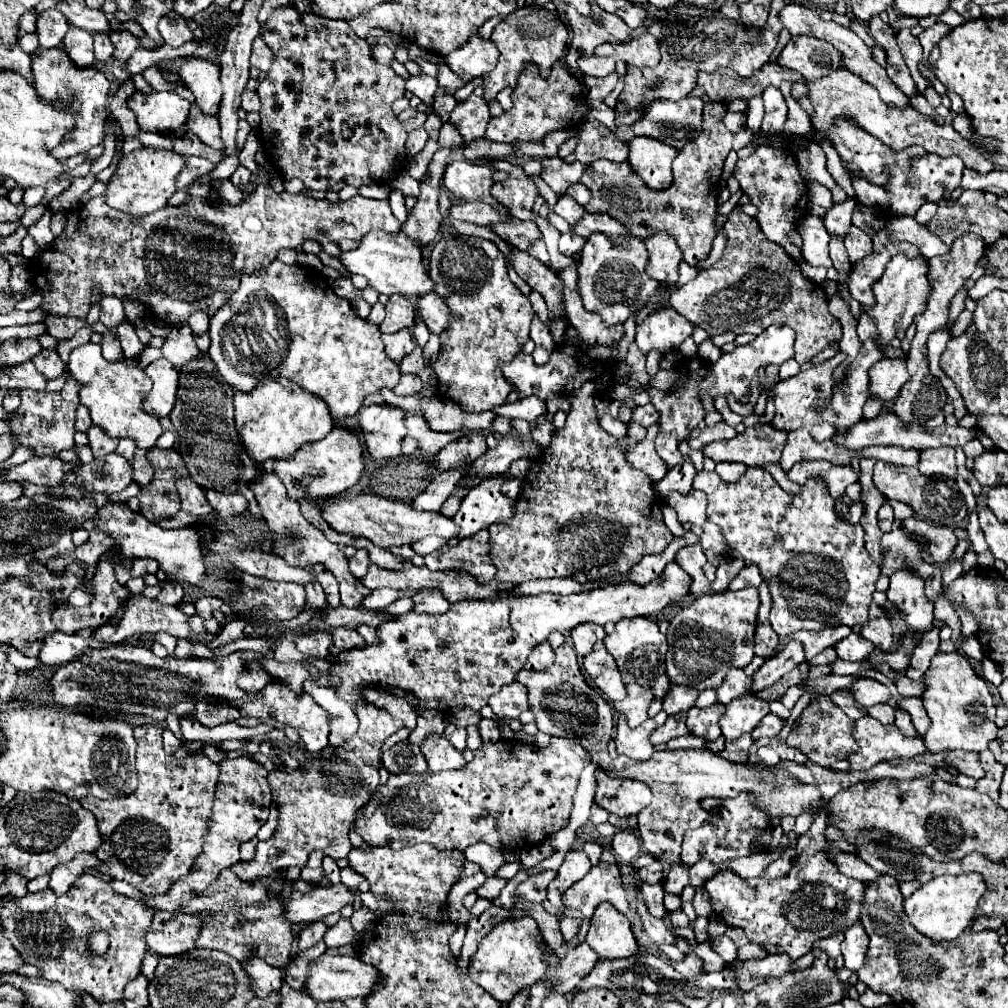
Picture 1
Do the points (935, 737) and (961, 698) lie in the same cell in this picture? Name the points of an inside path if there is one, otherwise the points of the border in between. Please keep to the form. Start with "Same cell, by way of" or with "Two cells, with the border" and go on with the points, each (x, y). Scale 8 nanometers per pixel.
Same cell, by way of (946, 718)

